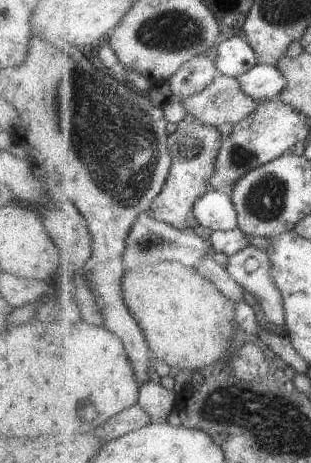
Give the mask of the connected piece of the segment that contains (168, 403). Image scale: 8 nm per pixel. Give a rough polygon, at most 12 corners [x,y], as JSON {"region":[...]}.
{"region":[[147,381],[138,404],[155,421],[167,421],[175,405],[174,390]]}

